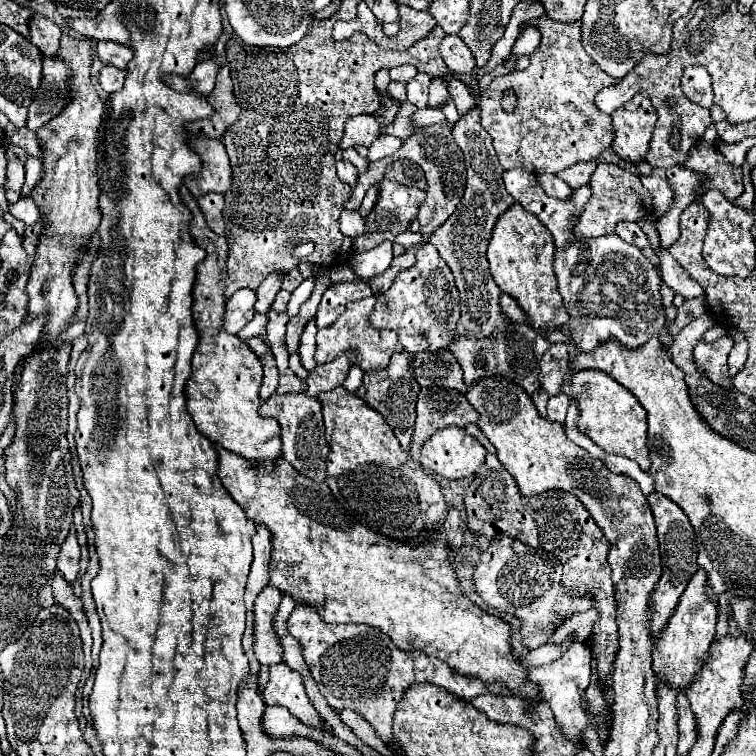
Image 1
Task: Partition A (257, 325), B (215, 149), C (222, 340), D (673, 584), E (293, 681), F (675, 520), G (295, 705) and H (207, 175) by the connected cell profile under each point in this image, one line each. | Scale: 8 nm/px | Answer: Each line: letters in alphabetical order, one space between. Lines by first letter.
A
B H
C
D F
E G

